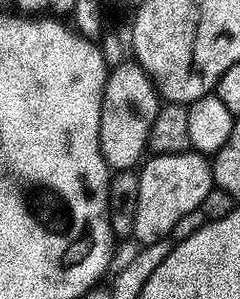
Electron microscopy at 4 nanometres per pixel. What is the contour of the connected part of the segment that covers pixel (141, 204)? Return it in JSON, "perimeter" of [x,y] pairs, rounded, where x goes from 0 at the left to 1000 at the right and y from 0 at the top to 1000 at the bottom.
{"perimeter":[[[813,502],[688,522],[621,518],[575,585],[575,716],[558,729],[550,789],[583,799],[588,819],[713,793],[742,739],[792,716],[792,702],[808,702],[808,689],[825,689],[892,625],[871,525]]]}

